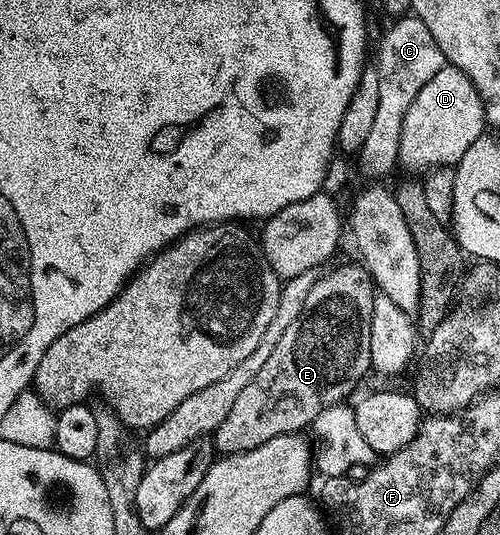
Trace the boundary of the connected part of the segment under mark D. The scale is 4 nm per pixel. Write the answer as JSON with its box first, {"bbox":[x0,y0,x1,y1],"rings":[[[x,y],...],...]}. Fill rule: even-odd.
{"bbox":[398,66,484,174],"rings":[[[445,66],[421,86],[421,94],[413,98],[413,106],[405,114],[398,167],[408,168],[411,174],[423,174],[433,168],[454,166],[484,132],[483,103],[473,82],[461,70]]]}

